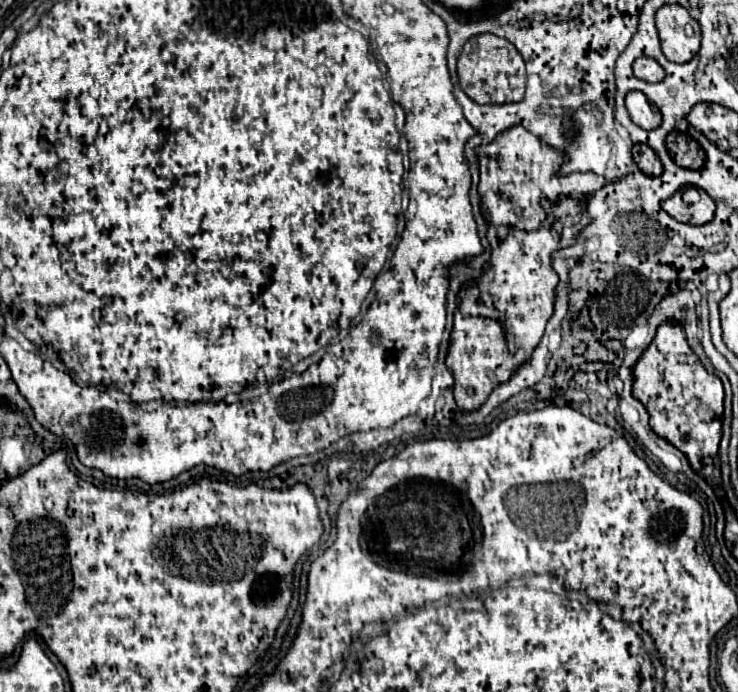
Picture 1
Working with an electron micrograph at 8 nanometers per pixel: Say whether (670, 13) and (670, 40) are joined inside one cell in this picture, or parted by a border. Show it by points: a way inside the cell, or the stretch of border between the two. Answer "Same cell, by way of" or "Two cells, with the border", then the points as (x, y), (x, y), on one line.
Same cell, by way of (670, 35)

